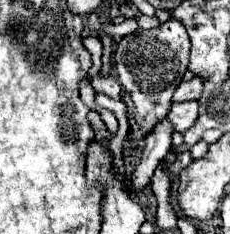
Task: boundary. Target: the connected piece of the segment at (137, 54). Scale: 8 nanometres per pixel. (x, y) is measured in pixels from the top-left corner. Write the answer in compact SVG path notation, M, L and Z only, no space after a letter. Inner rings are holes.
M174 18L152 30L136 30L134 34L128 34L118 42L114 50L114 62L118 70L118 80L124 88L130 140L140 140L150 134L150 130L168 114L174 88L178 88L186 72L188 52L190 38L186 36L184 24Z

